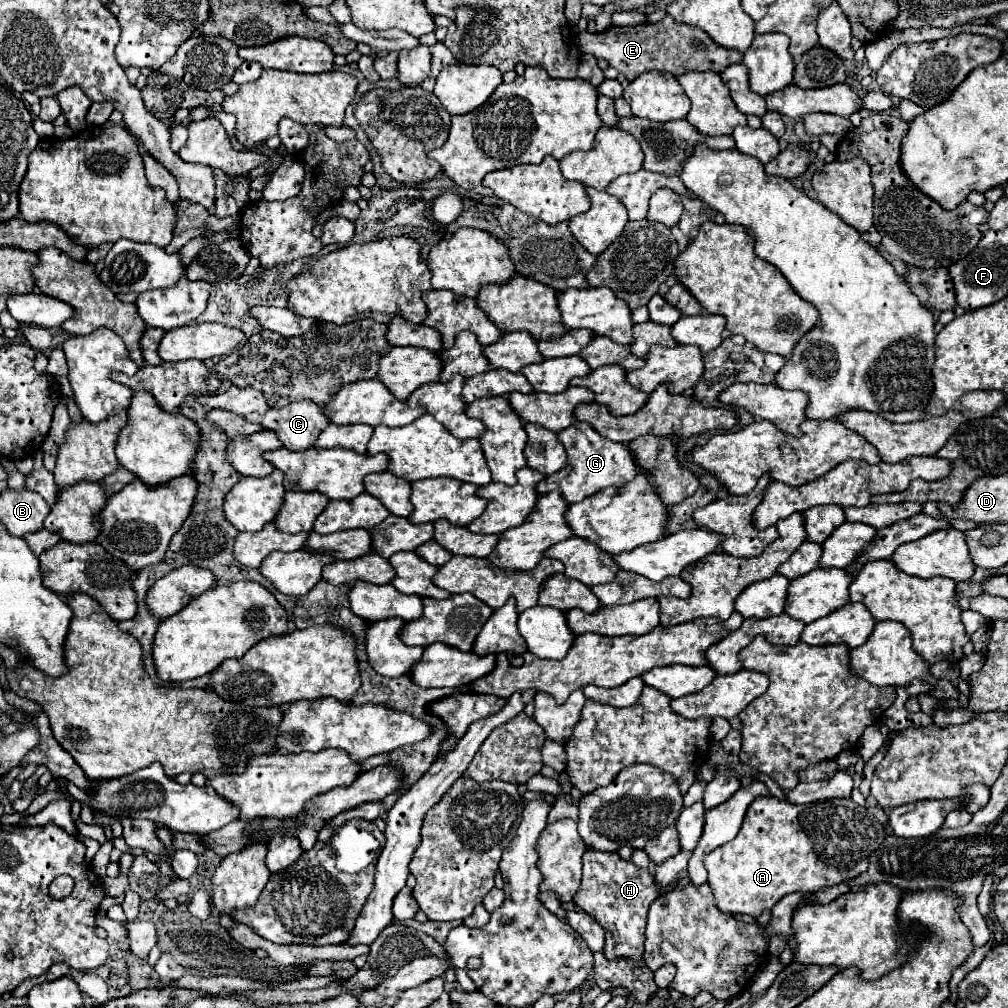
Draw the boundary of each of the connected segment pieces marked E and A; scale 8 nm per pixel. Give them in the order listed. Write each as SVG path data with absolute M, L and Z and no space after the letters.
M669 14L661 22L655 22L655 24L647 22L639 26L609 26L607 30L597 32L597 34L581 32L577 34L577 40L579 36L581 36L579 46L583 54L605 58L609 66L621 72L627 80L635 80L647 70L669 72L675 78L683 76L685 72L705 72L705 70L721 74L727 66L743 60L743 52L729 50L729 48L715 44L701 28L679 24Z
M757 796L735 840L705 858L709 886L721 912L757 918L791 892L817 892L857 878L867 870L867 856L883 842L885 828L853 800L791 804Z

